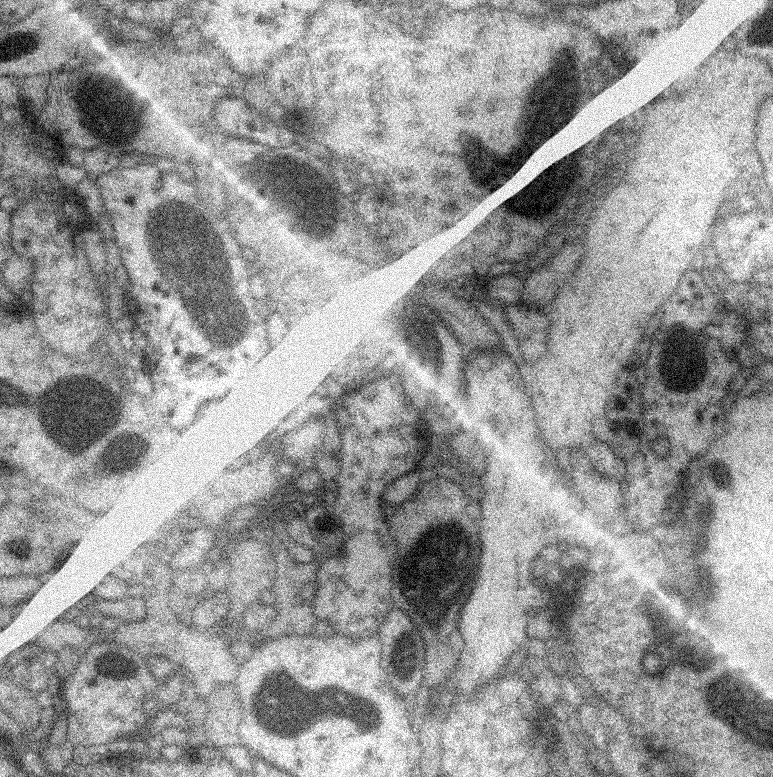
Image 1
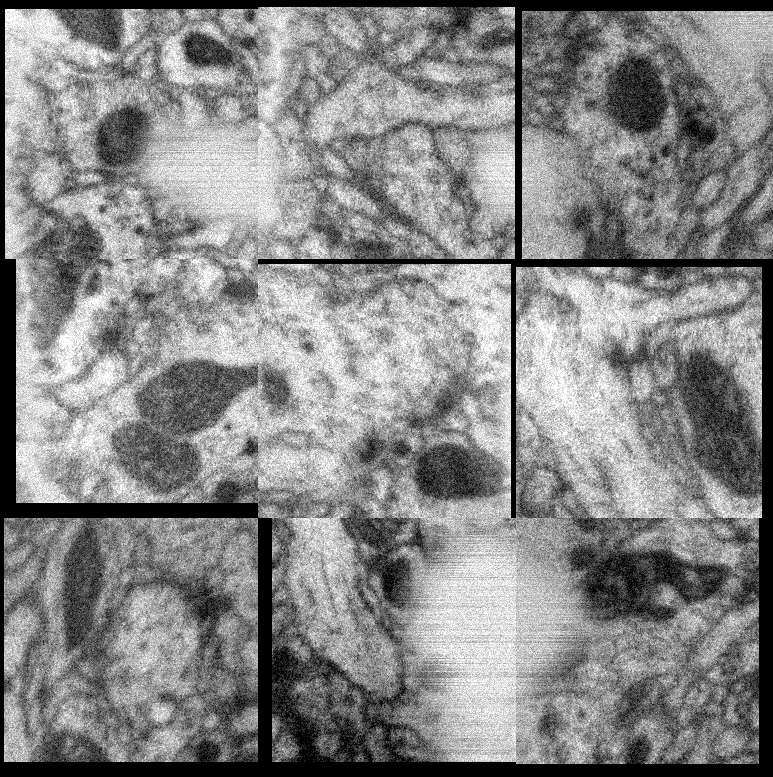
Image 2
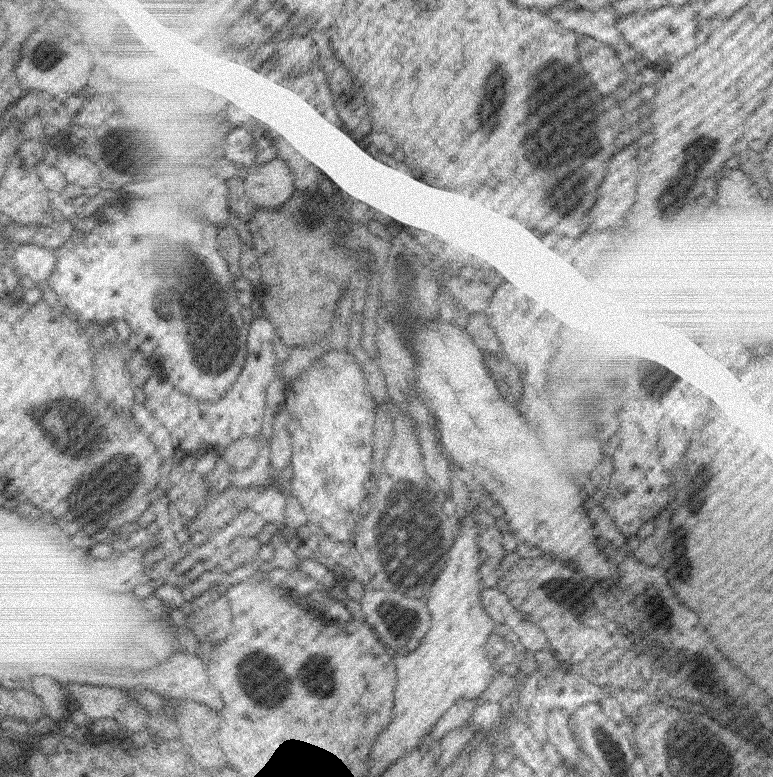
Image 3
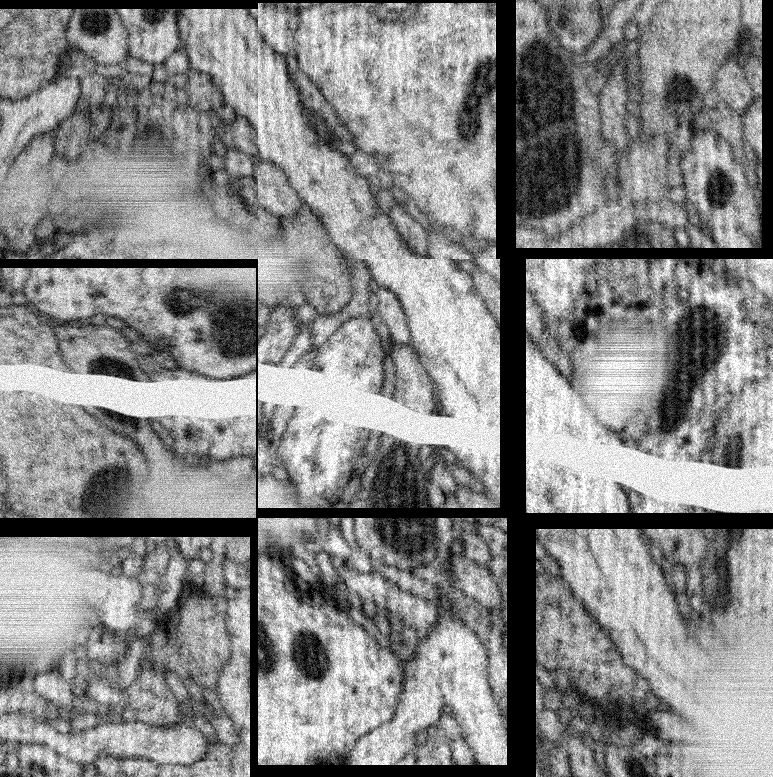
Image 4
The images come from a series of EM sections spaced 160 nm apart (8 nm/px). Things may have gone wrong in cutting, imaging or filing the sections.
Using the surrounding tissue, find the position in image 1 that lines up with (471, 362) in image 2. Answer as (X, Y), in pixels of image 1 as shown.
(281, 74)

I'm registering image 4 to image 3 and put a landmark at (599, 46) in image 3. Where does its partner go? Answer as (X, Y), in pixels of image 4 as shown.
(579, 9)

